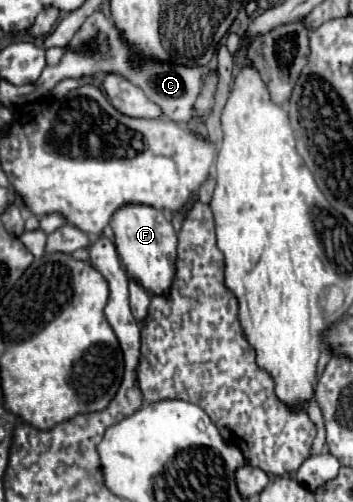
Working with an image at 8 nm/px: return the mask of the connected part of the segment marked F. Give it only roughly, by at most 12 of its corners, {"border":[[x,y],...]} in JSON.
{"border":[[149,205],[111,217],[127,273],[149,293],[175,277],[177,233]]}

